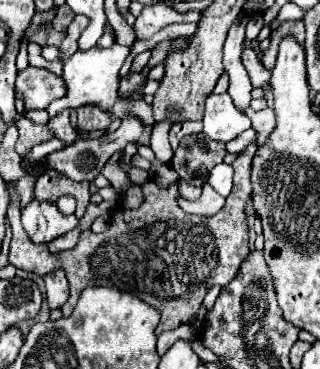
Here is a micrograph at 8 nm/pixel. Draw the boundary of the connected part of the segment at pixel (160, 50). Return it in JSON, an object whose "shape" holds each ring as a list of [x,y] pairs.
{"shape":[[[168,38],[161,43],[159,43],[153,50],[150,57],[150,60],[148,61],[148,64],[143,68],[142,73],[145,76],[145,80],[147,82],[148,80],[148,72],[156,65],[163,64],[166,53],[169,48],[169,46],[172,43],[172,38]]]}

